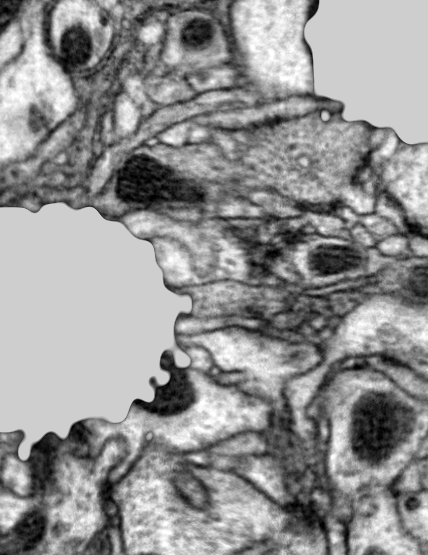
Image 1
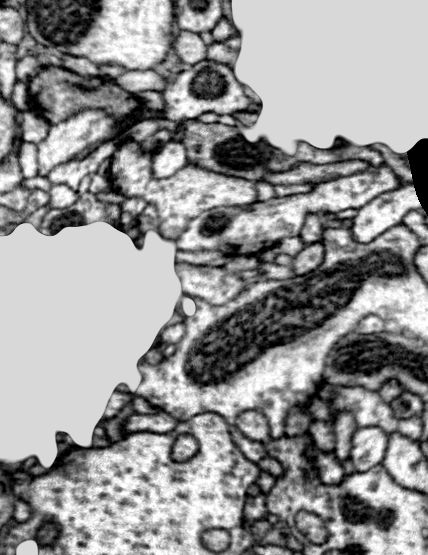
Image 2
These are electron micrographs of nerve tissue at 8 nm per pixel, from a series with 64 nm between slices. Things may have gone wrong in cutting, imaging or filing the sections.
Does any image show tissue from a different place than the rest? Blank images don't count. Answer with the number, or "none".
none

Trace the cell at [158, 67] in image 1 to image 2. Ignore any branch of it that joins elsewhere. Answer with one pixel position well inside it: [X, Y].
[224, 30]

